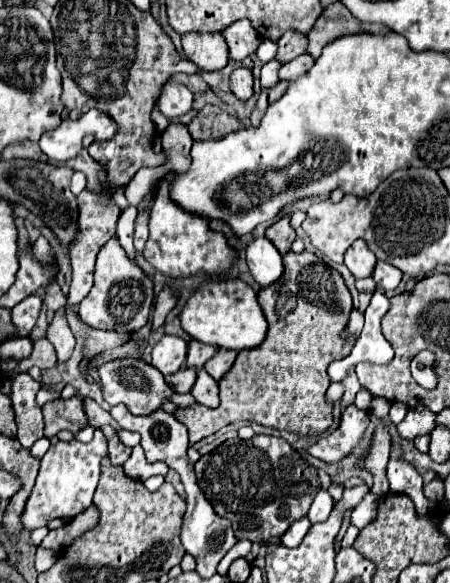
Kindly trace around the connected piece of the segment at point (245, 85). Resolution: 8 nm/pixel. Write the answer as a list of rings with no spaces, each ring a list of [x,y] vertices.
[[[237,68],[231,74],[231,92],[239,100],[249,100],[253,96],[253,74],[249,68]]]

